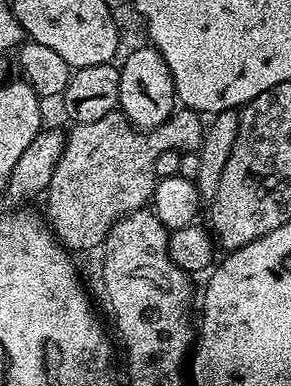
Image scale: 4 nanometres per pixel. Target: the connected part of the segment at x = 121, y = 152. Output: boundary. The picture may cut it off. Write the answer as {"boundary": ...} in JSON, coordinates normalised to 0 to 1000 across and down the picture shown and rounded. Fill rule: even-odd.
{"boundary":[[[632,277],[612,280],[557,324],[509,342],[460,334],[457,321],[412,288],[354,298],[354,308],[326,308],[326,319],[254,321],[247,332],[223,358],[189,453],[175,453],[175,474],[148,503],[148,552],[162,580],[182,596],[182,611],[241,650],[320,645],[330,635],[337,642],[412,562],[502,539],[519,521],[519,461],[540,404],[560,391],[670,391],[687,381],[698,352],[694,306]]]}

